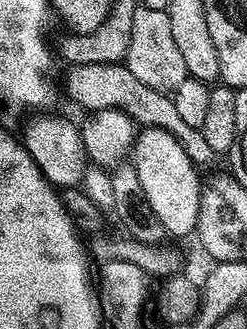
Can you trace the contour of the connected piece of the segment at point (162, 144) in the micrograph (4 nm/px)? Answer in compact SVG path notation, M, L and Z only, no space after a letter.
M143 128L134 138L133 163L137 178L141 178L141 190L145 190L149 206L153 206L153 214L161 218L164 233L190 237L197 226L201 176L195 173L196 165L185 154L181 142L160 128Z

